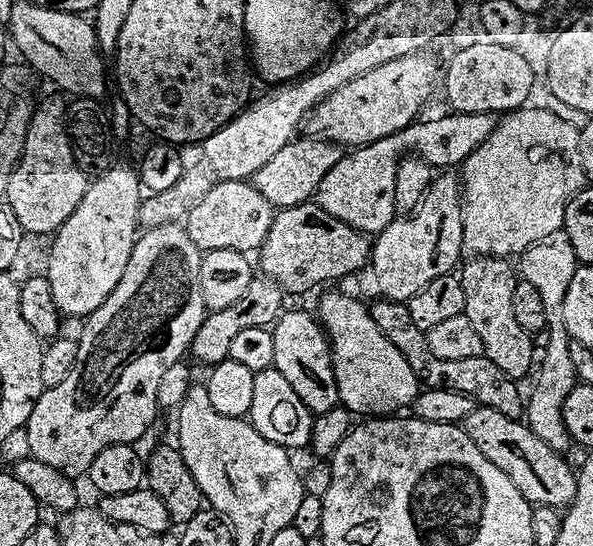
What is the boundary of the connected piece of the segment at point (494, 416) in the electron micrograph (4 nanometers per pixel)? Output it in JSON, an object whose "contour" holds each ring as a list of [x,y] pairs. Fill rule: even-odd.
{"contour":[[[474,405],[465,417],[463,429],[467,437],[519,488],[521,495],[531,504],[539,506],[568,507],[577,491],[577,476],[574,467],[564,462],[558,451],[548,447],[524,421],[503,416],[495,408]]]}

